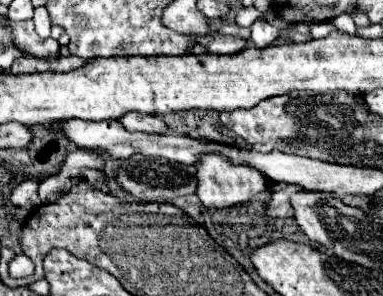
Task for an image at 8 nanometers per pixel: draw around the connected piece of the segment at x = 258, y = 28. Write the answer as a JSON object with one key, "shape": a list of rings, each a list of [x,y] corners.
{"shape":[[[258,18],[258,20],[250,26],[250,30],[252,30],[250,40],[254,42],[256,48],[264,48],[264,46],[272,44],[274,40],[278,40],[278,36],[280,36],[280,30],[278,30],[278,28],[270,28],[262,18]]]}

